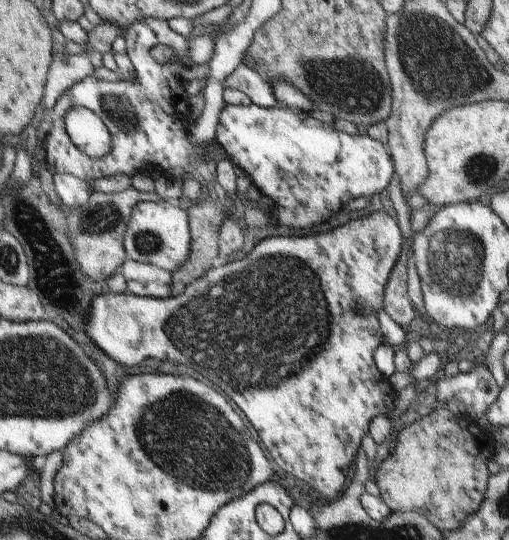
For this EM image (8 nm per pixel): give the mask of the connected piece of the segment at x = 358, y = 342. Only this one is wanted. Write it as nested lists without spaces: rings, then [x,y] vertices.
[[[371,212],[367,216],[361,216],[357,220],[351,220],[343,226],[337,226],[331,232],[321,232],[321,234],[309,234],[309,236],[279,236],[273,238],[261,238],[257,246],[245,256],[245,258],[227,263],[221,262],[211,266],[203,278],[193,280],[183,294],[166,299],[141,297],[125,294],[103,293],[93,298],[91,302],[91,312],[87,316],[87,336],[93,343],[103,351],[108,357],[115,361],[119,367],[135,366],[145,358],[157,358],[161,362],[169,362],[171,366],[175,362],[179,364],[189,364],[189,368],[197,370],[201,376],[205,376],[209,382],[219,386],[227,396],[231,396],[241,410],[245,410],[249,422],[253,425],[261,442],[273,456],[273,460],[279,464],[281,470],[287,474],[293,474],[295,478],[301,478],[308,488],[317,490],[314,494],[316,504],[324,504],[333,498],[337,498],[344,490],[345,472],[349,464],[355,458],[355,452],[361,444],[361,438],[367,434],[369,424],[375,416],[385,416],[391,419],[395,412],[395,396],[397,396],[397,386],[393,386],[393,378],[383,376],[374,361],[374,352],[385,342],[385,337],[381,333],[379,326],[378,312],[383,309],[383,292],[387,292],[389,275],[400,260],[401,253],[404,252],[403,238],[399,229],[398,221],[385,212]]]

